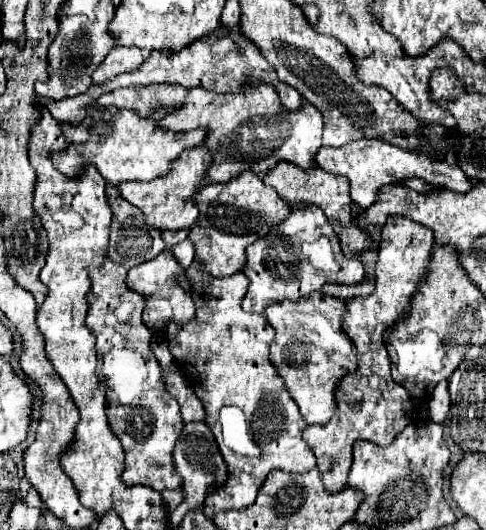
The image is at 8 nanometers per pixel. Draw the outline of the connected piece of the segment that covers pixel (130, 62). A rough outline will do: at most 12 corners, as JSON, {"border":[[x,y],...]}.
{"border":[[139,47],[109,51],[93,73],[101,85],[119,73],[135,71],[145,61]]}

